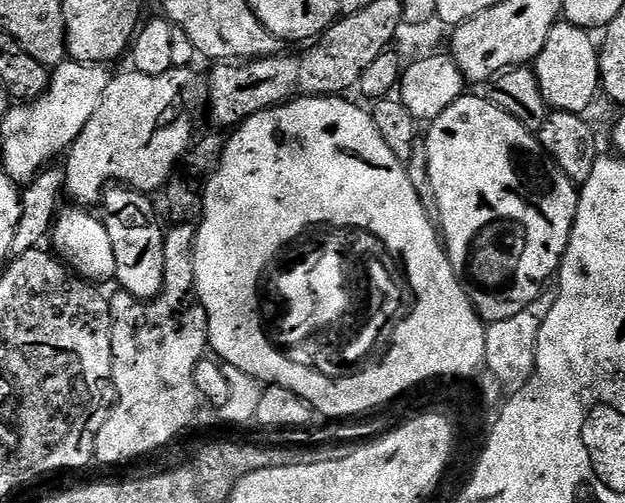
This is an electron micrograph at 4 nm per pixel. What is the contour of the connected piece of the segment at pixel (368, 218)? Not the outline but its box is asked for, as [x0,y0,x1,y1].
[193,95,445,418]

